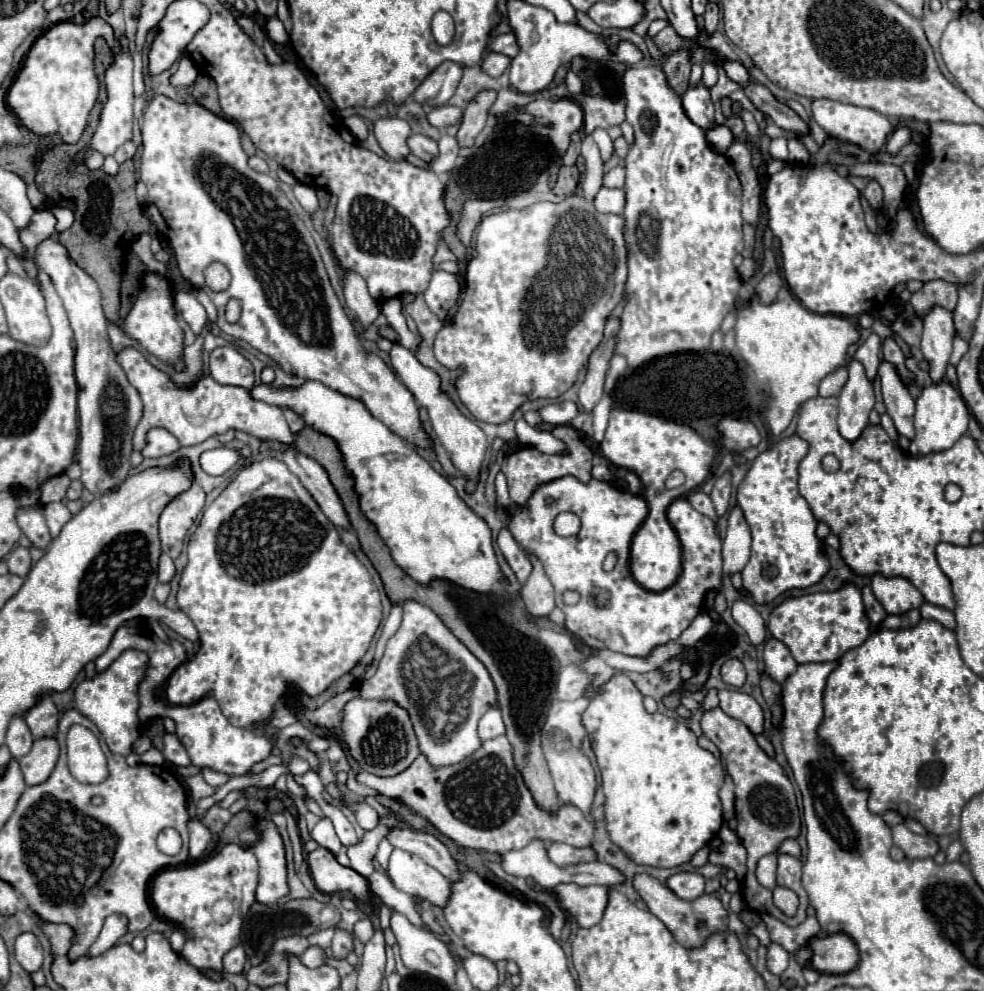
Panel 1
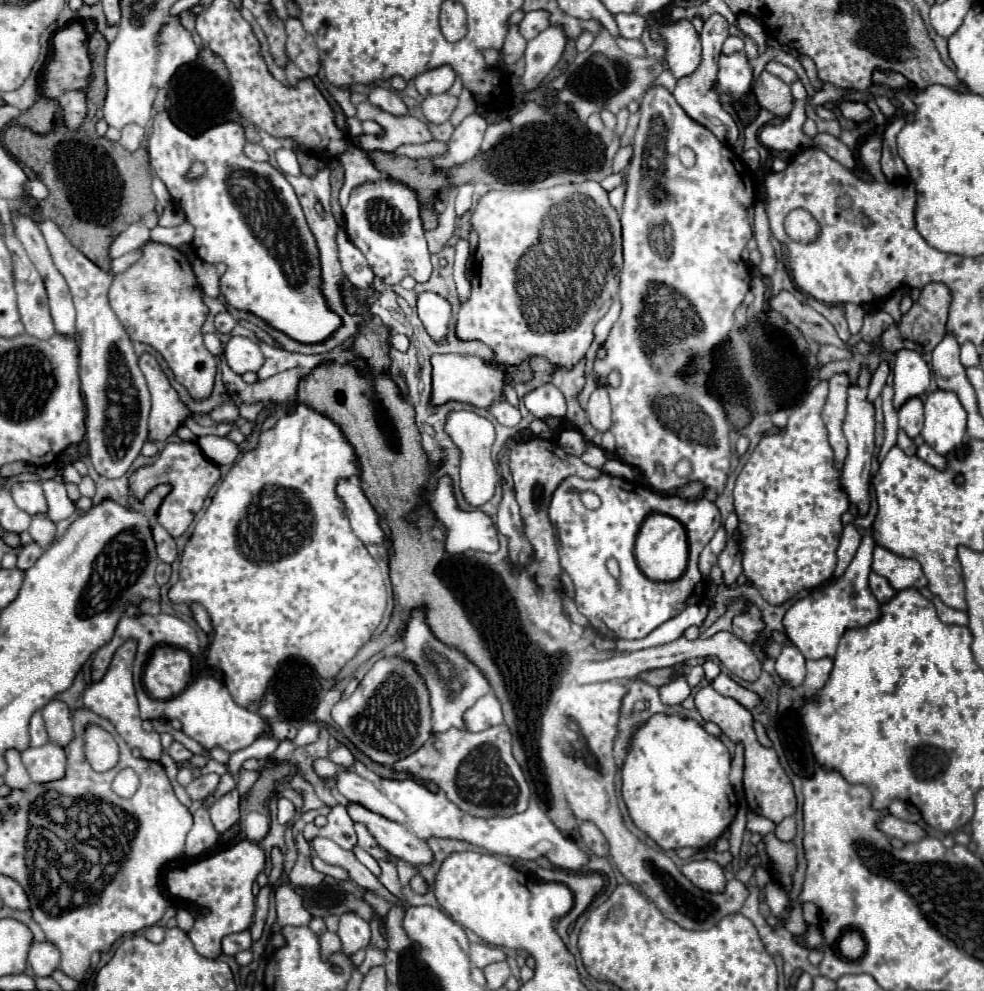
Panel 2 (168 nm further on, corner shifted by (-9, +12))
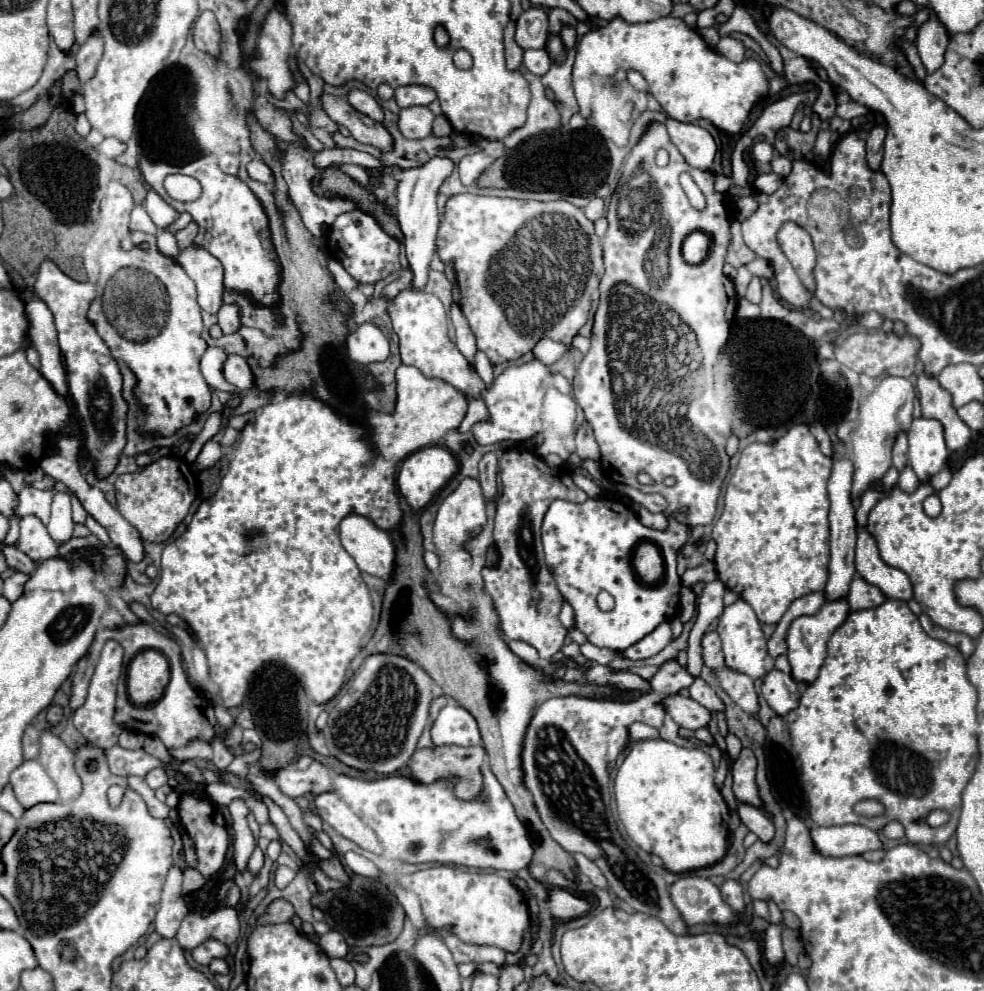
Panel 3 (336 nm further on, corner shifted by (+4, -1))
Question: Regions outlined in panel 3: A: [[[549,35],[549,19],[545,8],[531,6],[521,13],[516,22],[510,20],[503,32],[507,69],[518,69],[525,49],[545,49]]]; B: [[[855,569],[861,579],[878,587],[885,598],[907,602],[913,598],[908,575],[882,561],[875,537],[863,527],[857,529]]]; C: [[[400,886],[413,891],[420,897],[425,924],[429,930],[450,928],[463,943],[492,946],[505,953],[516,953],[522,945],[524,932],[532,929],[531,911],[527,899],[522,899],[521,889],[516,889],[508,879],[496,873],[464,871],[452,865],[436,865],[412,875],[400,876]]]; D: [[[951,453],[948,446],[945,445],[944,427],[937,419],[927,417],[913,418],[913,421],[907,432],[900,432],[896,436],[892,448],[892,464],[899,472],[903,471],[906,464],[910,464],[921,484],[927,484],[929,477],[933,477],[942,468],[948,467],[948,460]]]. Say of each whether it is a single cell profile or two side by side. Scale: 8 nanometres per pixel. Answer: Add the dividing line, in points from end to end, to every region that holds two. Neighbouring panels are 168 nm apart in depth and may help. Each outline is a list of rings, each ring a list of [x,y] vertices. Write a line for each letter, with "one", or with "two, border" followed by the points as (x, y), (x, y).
A: two, border (516, 22), (514, 39), (523, 50)
B: one
C: one
D: two, border (907, 432), (908, 448), (907, 463)

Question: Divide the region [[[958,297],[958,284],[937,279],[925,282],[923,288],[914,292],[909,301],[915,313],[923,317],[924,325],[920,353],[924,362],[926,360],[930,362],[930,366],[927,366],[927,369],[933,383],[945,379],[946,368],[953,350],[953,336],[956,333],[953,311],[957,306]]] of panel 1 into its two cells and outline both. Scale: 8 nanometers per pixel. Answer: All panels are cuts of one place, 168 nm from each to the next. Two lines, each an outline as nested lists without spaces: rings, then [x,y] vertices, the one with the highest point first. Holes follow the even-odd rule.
[[[937,279],[925,282],[923,288],[914,292],[910,298],[911,308],[923,316],[932,306],[941,306],[954,311],[958,303],[959,286],[953,282]]]
[[[932,306],[928,309],[926,315],[923,315],[923,334],[921,338],[920,353],[922,360],[930,362],[930,366],[927,366],[929,376],[933,383],[945,379],[946,368],[951,358],[951,352],[953,350],[953,336],[955,336],[955,324],[953,318],[953,311],[947,310],[941,306]]]

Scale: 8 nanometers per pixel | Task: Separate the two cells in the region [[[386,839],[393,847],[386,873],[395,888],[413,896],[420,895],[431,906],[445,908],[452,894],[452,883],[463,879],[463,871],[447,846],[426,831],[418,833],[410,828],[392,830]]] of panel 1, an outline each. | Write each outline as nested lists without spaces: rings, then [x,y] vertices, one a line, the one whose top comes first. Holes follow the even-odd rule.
[[[410,828],[395,829],[386,835],[386,839],[392,847],[411,852],[426,864],[432,866],[437,872],[445,876],[450,883],[463,879],[463,871],[460,871],[459,863],[451,855],[451,851],[440,839],[426,831],[414,832]]]
[[[393,847],[386,873],[396,889],[420,895],[431,906],[443,909],[450,900],[452,883],[411,852]]]

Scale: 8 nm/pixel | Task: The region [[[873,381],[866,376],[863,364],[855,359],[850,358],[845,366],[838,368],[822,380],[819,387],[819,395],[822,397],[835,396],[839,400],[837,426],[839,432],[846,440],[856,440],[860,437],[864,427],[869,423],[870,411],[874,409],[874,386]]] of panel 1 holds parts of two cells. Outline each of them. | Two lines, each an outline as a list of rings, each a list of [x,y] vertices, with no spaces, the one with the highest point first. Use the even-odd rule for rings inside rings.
[[[852,357],[846,365],[849,378],[837,397],[837,426],[846,440],[856,440],[869,423],[869,414],[875,404],[875,392],[873,381],[866,376],[865,368],[860,361]]]
[[[847,365],[841,366],[836,372],[832,372],[822,380],[819,387],[819,395],[822,397],[838,397],[846,381],[848,381],[849,372]]]

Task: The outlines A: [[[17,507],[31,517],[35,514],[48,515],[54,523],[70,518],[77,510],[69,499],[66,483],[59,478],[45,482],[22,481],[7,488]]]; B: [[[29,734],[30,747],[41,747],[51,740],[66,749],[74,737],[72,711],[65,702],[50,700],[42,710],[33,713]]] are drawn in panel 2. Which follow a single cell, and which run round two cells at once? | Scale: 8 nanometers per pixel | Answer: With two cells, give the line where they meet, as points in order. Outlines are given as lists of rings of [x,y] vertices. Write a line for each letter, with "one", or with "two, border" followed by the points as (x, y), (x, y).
A: two, border (42, 483), (41, 492), (44, 496), (47, 514)
B: two, border (40, 710), (44, 725), (49, 739)

